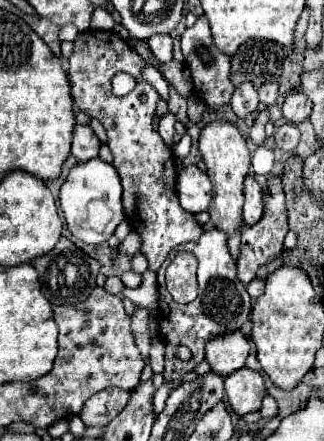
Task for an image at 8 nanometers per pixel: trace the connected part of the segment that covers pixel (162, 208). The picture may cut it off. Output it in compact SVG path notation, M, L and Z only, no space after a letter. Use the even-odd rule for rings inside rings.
M83 31L73 41L73 53L69 57L69 81L71 95L79 111L103 123L109 135L109 149L113 153L113 167L117 169L123 183L123 209L127 221L141 235L141 253L149 259L149 269L159 269L167 253L185 243L197 239L203 229L191 213L181 209L175 193L175 157L151 123L155 119L155 107L159 103L159 93L141 77L145 67L143 59L135 49L123 41L113 31ZM115 73L129 73L135 77L135 87L125 97L113 95L111 79Z

